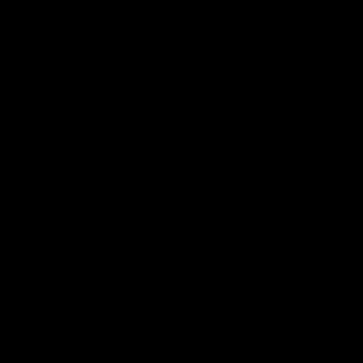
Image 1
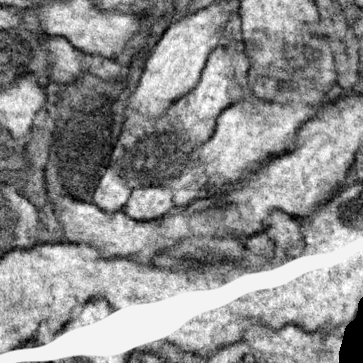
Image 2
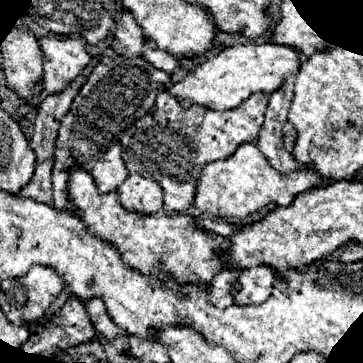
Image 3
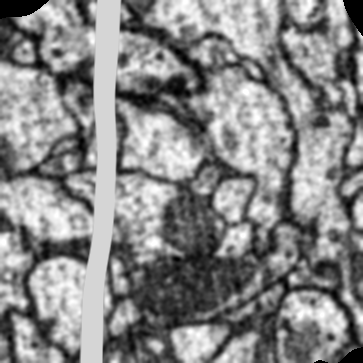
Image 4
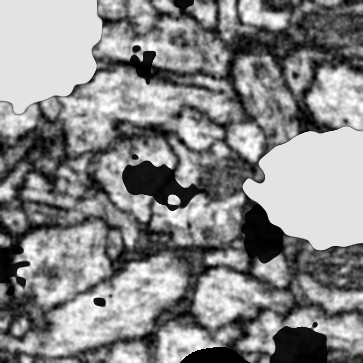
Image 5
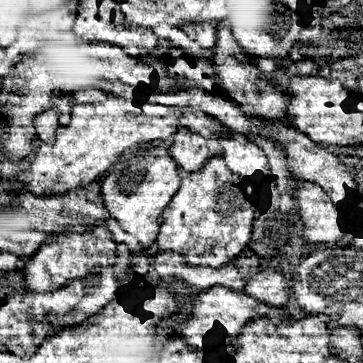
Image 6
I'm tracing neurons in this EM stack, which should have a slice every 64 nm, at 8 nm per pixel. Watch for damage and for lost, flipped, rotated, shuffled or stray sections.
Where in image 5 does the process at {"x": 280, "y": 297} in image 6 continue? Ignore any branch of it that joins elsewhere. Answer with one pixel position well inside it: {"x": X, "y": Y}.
{"x": 272, "y": 267}

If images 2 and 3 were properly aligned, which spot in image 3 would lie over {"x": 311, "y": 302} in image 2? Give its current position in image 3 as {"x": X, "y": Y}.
{"x": 253, "y": 335}

